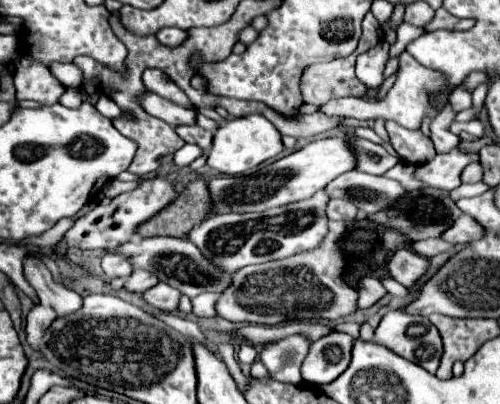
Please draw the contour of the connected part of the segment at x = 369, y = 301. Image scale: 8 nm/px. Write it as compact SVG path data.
M365 277L359 283L359 307L361 309L369 309L373 307L381 297L387 295L387 289L383 287L383 283L379 279L373 277Z

